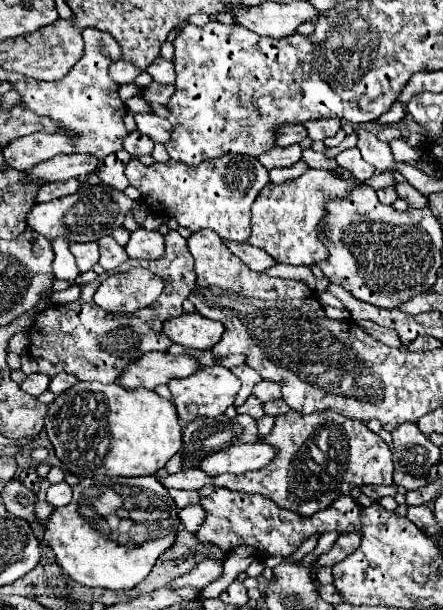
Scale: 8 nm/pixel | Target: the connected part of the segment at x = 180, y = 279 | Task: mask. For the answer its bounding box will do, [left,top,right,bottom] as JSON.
[30,230,196,384]

